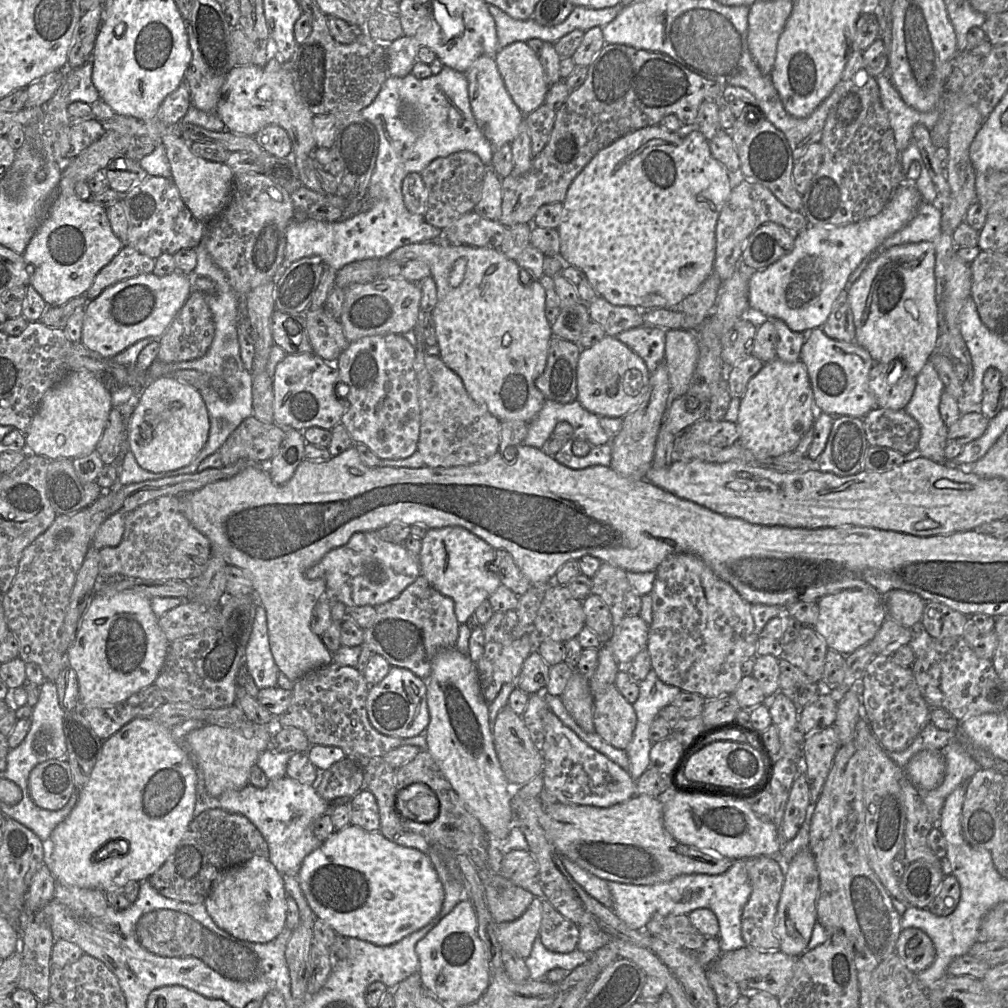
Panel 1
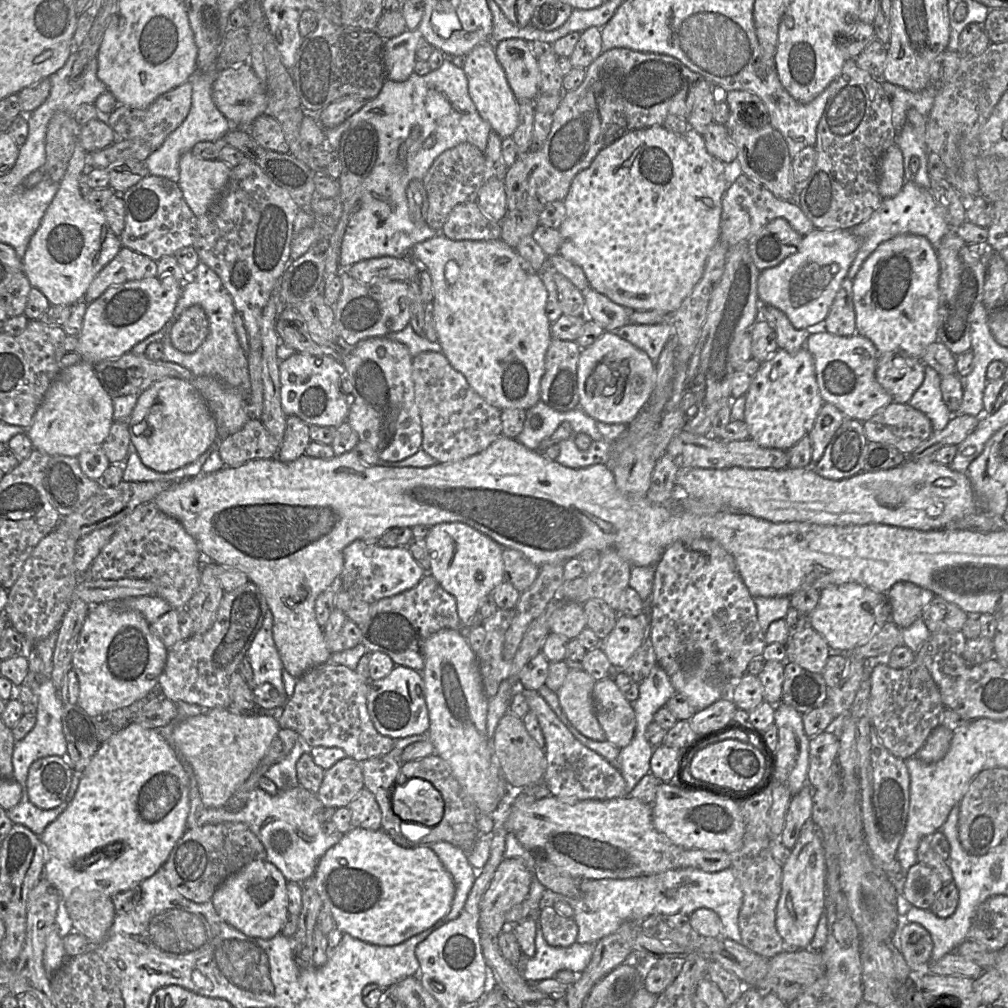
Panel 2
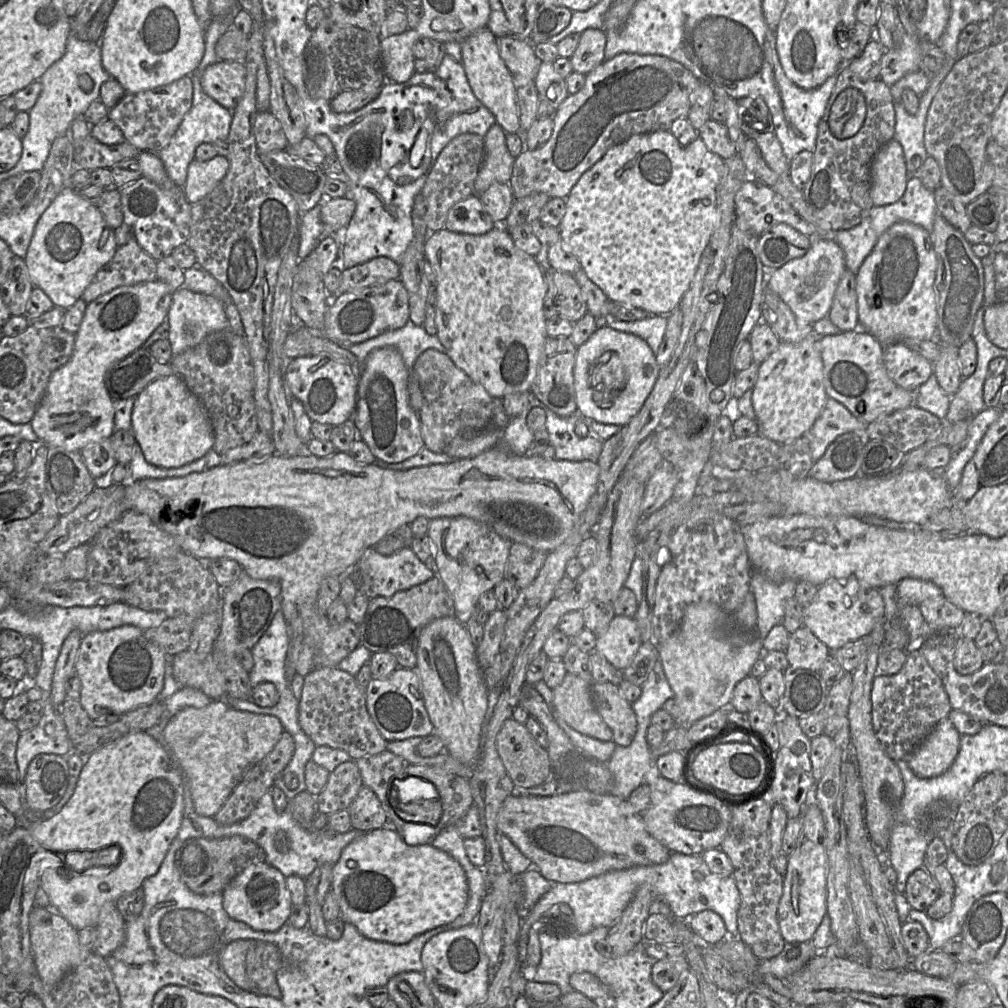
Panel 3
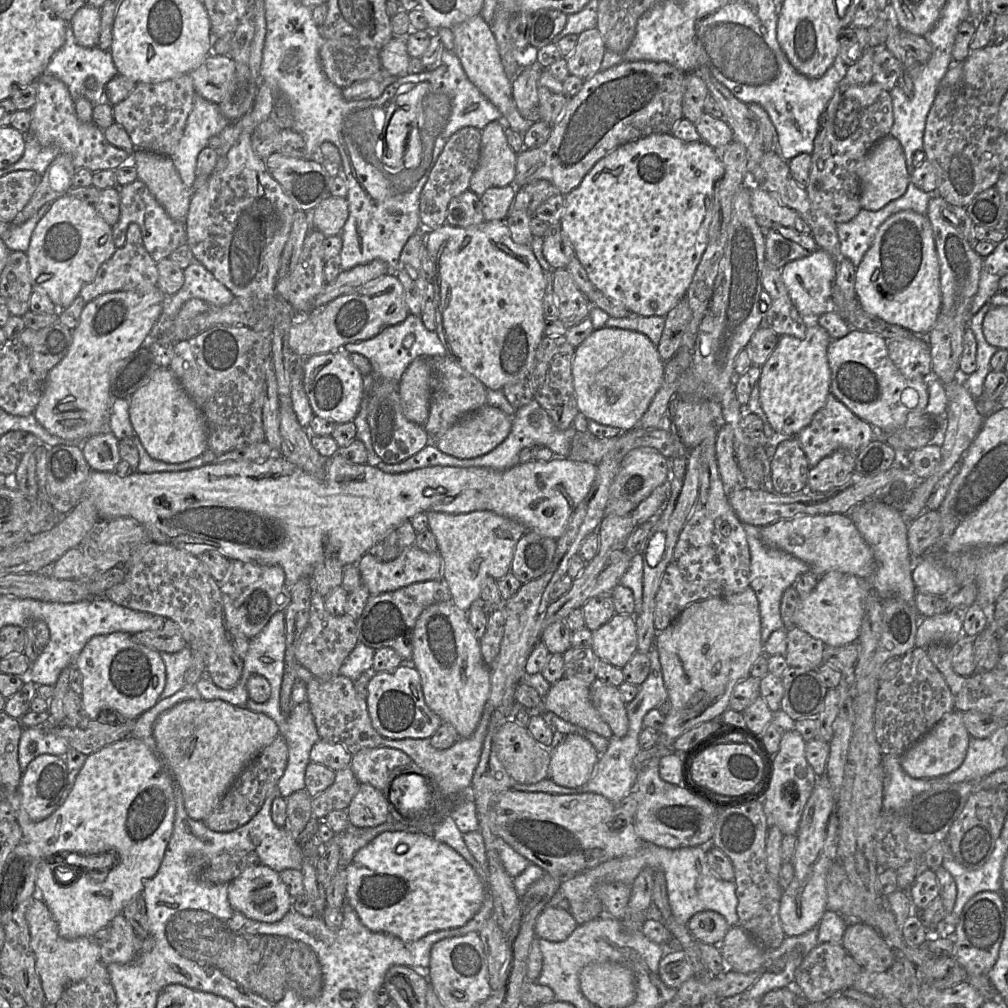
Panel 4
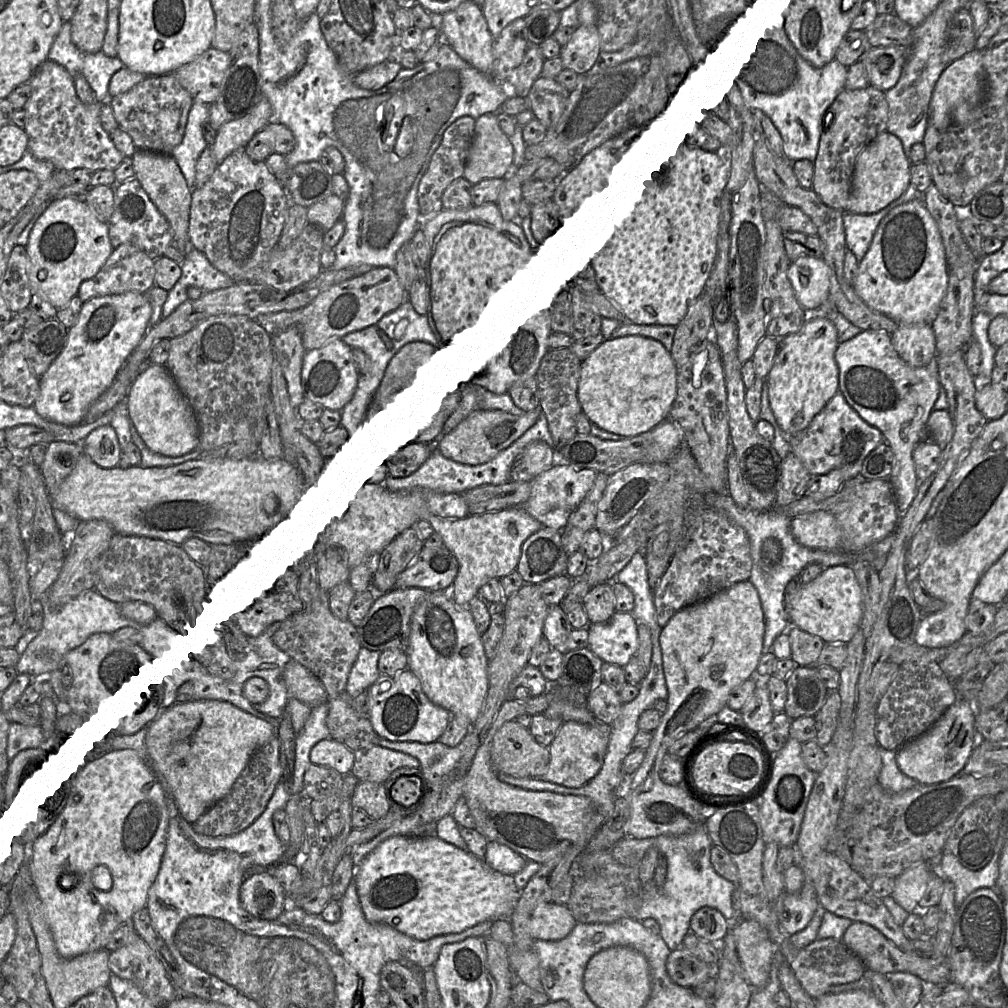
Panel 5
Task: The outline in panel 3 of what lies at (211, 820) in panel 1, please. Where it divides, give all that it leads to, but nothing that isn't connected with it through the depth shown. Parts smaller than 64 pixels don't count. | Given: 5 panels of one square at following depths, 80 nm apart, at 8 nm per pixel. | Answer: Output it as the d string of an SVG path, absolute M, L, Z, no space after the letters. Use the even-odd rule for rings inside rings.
M240 835L191 838L177 850L174 863L181 880L192 892L208 896L222 892L248 866L266 863L266 853L258 844Z

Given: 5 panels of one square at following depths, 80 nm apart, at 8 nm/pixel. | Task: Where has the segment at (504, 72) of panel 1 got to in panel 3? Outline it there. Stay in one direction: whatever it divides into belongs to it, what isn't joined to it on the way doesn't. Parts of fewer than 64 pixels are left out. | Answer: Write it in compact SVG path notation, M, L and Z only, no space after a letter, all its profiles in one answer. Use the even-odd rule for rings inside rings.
M505 36L498 38L498 46L516 89L534 81L541 63L534 53L535 45L514 36Z

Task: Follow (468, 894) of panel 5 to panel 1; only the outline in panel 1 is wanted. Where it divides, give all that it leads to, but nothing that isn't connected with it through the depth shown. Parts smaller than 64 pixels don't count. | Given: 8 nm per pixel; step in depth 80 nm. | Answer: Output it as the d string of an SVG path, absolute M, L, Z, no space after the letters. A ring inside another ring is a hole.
M351 824L332 833L317 849L304 858L297 879L302 893L316 918L326 922L339 936L357 938L375 946L395 944L404 937L425 927L439 914L444 900L443 885L427 854L414 848L407 848L393 843L386 839L380 831L368 832Z

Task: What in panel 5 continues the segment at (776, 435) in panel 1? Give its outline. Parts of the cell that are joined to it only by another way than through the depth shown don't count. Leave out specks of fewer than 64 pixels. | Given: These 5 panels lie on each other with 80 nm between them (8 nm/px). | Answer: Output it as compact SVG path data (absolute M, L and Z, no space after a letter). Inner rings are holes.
M825 316L807 320L801 330L780 339L775 356L767 369L765 380L768 385L771 410L778 426L787 436L805 429L839 390L839 369L835 361L838 345L836 327Z

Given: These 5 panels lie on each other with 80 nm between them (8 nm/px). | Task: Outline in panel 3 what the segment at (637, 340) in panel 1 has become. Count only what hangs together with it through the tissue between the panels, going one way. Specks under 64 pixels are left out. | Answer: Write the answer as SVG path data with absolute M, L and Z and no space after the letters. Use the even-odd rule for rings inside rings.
M649 316L635 321L622 321L610 318L607 325L614 330L641 337L656 355L667 328L667 319L665 316Z

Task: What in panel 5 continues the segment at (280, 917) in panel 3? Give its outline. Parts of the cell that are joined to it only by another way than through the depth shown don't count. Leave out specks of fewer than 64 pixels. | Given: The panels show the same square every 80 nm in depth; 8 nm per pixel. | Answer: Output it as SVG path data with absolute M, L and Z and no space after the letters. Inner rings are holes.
M262 872L246 877L239 890L240 903L252 916L273 920L287 909L287 894L271 874Z

